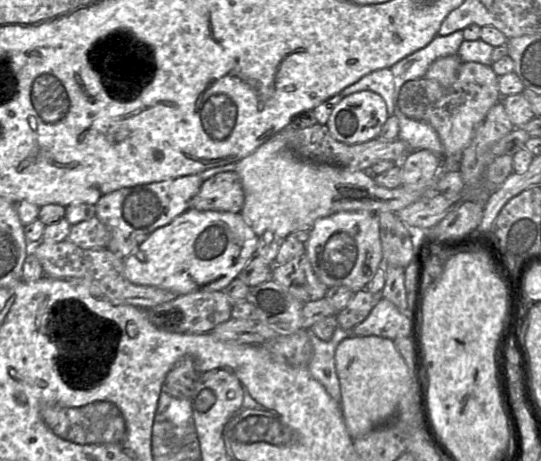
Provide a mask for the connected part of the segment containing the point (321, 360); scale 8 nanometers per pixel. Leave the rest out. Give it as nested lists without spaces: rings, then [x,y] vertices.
[[[337,325],[331,339],[322,341],[311,329],[306,330],[313,348],[313,355],[307,368],[312,377],[324,386],[328,394],[340,403],[341,391],[335,366],[335,350],[342,340],[352,335],[352,332]]]

